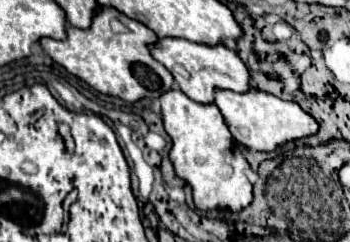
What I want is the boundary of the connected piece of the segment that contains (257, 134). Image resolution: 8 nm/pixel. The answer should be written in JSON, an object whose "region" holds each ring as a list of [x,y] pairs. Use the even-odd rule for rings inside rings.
{"region":[[[215,89],[213,103],[219,107],[225,119],[225,125],[229,127],[235,141],[239,141],[241,145],[253,151],[273,151],[277,145],[311,135],[319,129],[317,121],[311,115],[307,115],[295,101],[285,101],[259,89],[249,89],[245,93],[235,93],[229,89]]]}

